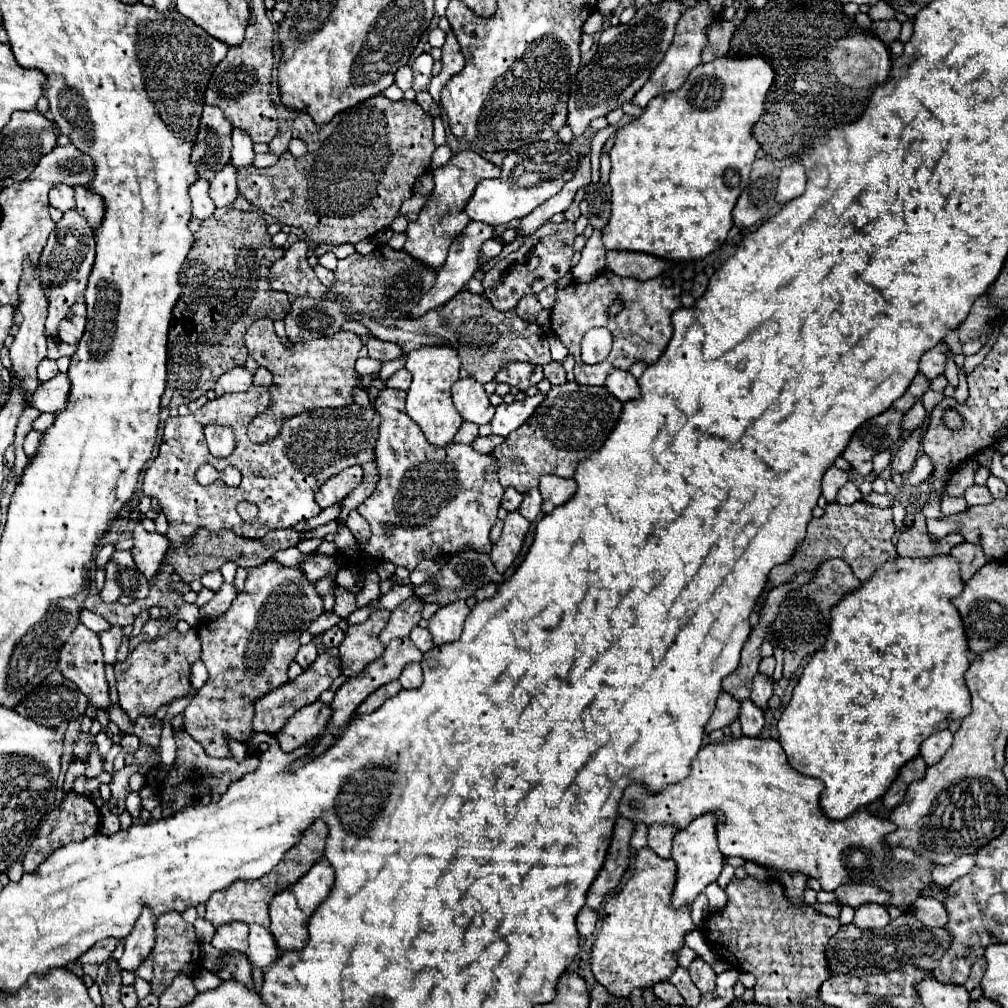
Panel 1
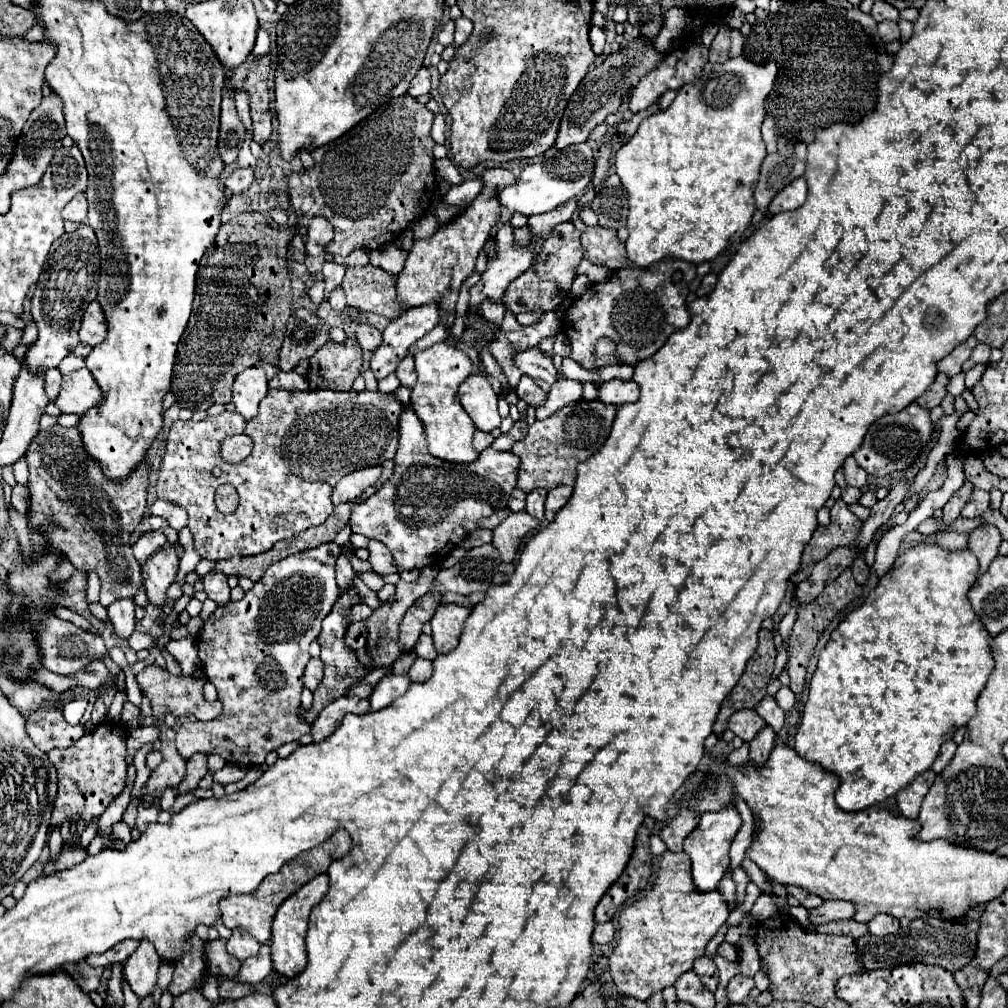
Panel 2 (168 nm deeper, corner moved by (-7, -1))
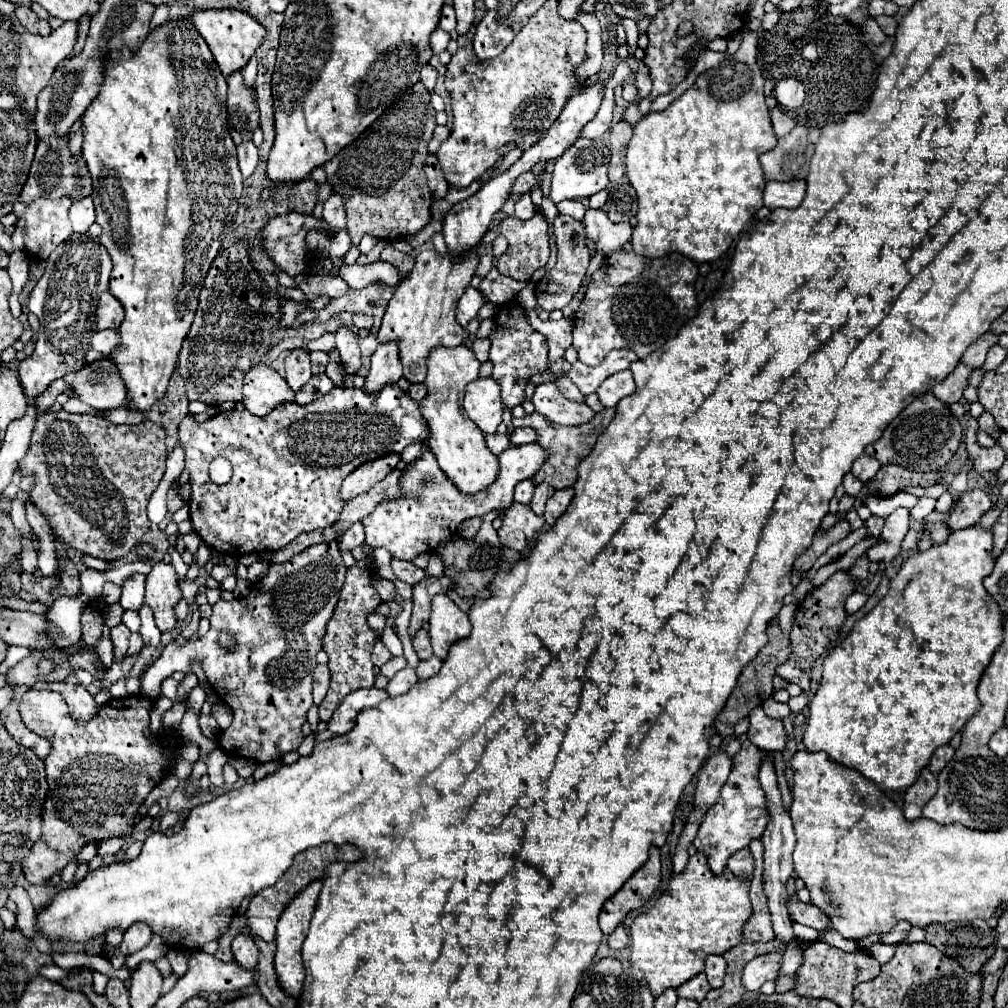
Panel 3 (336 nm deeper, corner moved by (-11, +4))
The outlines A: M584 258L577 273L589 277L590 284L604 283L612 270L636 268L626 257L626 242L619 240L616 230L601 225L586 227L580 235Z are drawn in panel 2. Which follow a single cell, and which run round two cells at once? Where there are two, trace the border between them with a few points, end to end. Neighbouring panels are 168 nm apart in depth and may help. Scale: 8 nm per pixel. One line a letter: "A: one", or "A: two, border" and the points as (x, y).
A: two, border (584, 258), (597, 264), (603, 264), (611, 270)

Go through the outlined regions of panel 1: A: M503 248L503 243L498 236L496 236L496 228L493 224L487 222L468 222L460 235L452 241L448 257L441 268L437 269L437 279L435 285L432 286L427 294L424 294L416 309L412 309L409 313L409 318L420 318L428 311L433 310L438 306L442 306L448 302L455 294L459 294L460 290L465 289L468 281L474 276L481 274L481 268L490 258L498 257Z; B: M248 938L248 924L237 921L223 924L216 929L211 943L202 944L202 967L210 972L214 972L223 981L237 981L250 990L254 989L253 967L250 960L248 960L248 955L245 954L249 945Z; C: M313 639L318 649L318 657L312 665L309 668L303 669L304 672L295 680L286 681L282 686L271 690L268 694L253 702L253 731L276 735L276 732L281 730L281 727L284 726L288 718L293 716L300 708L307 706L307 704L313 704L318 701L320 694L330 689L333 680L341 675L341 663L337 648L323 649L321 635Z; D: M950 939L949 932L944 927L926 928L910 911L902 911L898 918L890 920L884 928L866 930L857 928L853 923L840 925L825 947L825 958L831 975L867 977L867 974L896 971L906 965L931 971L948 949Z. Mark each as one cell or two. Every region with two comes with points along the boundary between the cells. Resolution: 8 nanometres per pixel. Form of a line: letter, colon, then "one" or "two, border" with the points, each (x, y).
A: two, border (498, 238), (490, 237), (481, 246), (477, 262), (477, 271), (479, 273)
B: two, border (211, 942), (219, 949), (245, 952)
C: one
D: one

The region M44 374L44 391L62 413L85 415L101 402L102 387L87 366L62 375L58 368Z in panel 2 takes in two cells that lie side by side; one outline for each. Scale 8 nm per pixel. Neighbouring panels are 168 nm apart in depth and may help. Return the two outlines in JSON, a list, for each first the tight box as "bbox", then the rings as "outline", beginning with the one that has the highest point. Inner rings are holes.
[{"bbox":[54,366,102,416],"outline":[[[83,366],[62,375],[61,389],[54,403],[62,413],[82,416],[98,405],[102,397],[102,387],[87,366]]]},{"bbox":[44,368,62,402],"outline":[[[58,368],[48,370],[44,374],[44,391],[48,400],[55,402],[59,395],[59,390],[62,384],[62,374]]]}]

